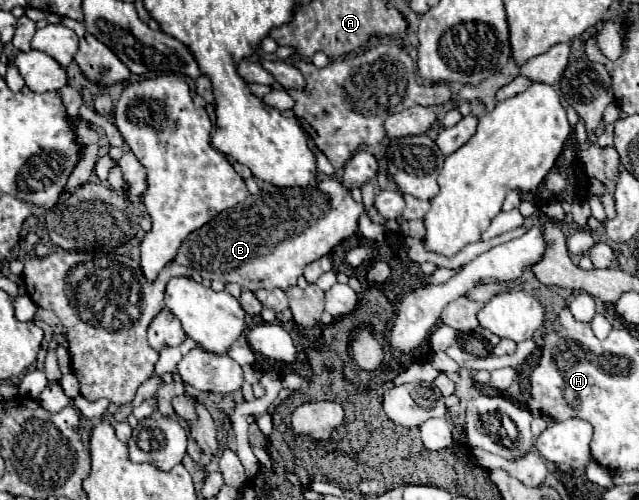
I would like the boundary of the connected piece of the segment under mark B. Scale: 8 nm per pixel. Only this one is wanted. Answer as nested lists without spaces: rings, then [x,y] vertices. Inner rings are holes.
[[[333,178],[313,182],[305,188],[277,188],[259,182],[261,192],[247,196],[233,210],[221,212],[217,218],[191,232],[179,246],[173,262],[197,270],[201,278],[237,282],[245,290],[281,288],[297,284],[309,262],[325,256],[341,240],[357,232],[357,220],[363,204],[357,204],[349,190]]]

